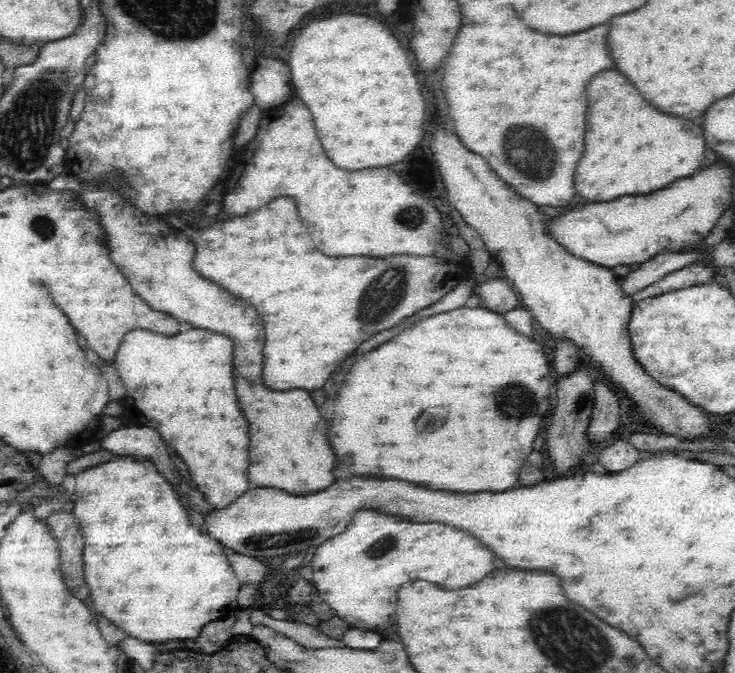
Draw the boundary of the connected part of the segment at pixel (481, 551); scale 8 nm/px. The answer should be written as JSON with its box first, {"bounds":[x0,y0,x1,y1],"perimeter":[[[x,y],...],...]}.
{"bounds":[309,510,494,632],"perimeter":[[[360,510],[353,517],[352,524],[346,527],[346,532],[330,538],[320,548],[314,548],[314,558],[309,558],[313,568],[312,582],[316,585],[318,596],[336,610],[350,629],[363,631],[384,632],[396,624],[394,616],[394,594],[400,584],[410,580],[428,580],[440,584],[448,590],[460,590],[472,586],[486,578],[492,572],[494,554],[480,544],[474,536],[464,534],[460,530],[442,530],[440,524],[414,524],[414,522],[400,522],[390,514],[378,514],[375,510]]]}

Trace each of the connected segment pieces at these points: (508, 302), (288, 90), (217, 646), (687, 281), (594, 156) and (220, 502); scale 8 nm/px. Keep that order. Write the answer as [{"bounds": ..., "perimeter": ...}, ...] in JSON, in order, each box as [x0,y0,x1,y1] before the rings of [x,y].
[{"bounds":[475,277,520,314],"perimeter":[[[503,277],[478,282],[475,292],[481,294],[487,309],[492,312],[504,314],[504,312],[520,308],[519,296]]]},{"bounds":[249,60,292,108],"perimeter":[[[260,60],[256,72],[250,74],[249,90],[255,106],[272,108],[292,100],[292,86],[288,82],[288,66],[276,60]]]},{"bounds":[184,613,236,654],"perimeter":[[[233,613],[226,618],[207,622],[196,638],[184,639],[184,644],[190,650],[198,650],[203,654],[214,654],[229,643],[232,636],[231,628],[236,619]]]},{"bounds":[633,264,712,300],"perimeter":[[[688,264],[685,267],[665,274],[656,282],[649,284],[646,288],[640,290],[640,292],[637,292],[633,296],[633,300],[644,300],[658,296],[662,292],[668,292],[668,290],[678,290],[687,286],[699,285],[710,281],[710,278],[712,278],[712,270],[710,268]]]},{"bounds":[576,68,706,202],"perimeter":[[[616,68],[594,74],[588,82],[586,96],[590,100],[586,116],[586,152],[576,168],[577,192],[586,200],[610,202],[624,194],[648,194],[664,188],[676,178],[690,176],[700,168],[706,150],[702,130],[698,126],[690,126],[684,118],[674,120],[672,116],[658,112]]]},{"bounds":[114,327,250,509],"perimeter":[[[192,327],[172,338],[164,338],[148,330],[132,330],[124,336],[114,358],[114,368],[126,384],[126,408],[144,414],[144,420],[140,422],[158,430],[162,438],[174,446],[174,450],[188,464],[194,482],[214,509],[226,508],[248,490],[250,428],[236,400],[232,350],[234,342],[230,337],[206,329]]]}]

